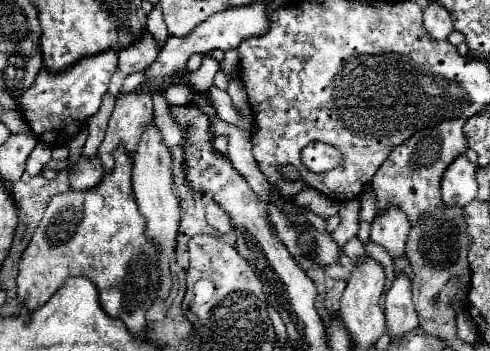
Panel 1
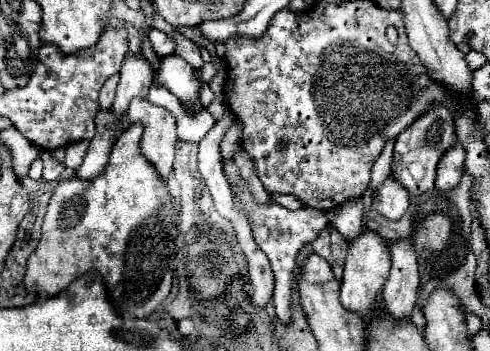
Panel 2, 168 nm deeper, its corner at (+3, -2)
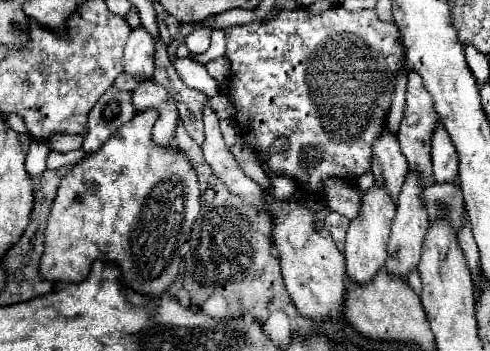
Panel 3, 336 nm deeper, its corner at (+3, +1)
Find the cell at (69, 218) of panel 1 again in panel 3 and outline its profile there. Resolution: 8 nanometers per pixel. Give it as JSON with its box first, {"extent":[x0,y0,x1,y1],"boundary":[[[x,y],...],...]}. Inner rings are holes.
{"extent":[39,110,199,296],"boundary":[[[157,110],[137,112],[133,120],[123,124],[95,154],[85,156],[71,168],[59,184],[51,214],[45,228],[45,250],[39,260],[39,278],[49,282],[82,282],[95,260],[115,262],[121,270],[123,284],[145,296],[161,296],[167,292],[179,272],[183,258],[181,248],[189,240],[191,226],[199,214],[199,182],[195,170],[183,152],[161,148],[151,140],[151,128]]]}

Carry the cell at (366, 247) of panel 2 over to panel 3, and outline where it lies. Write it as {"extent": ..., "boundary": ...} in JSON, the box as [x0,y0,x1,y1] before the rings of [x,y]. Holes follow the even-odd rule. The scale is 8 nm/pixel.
{"extent":[345,184,395,284],"boundary":[[[377,184],[363,194],[363,206],[355,220],[351,220],[351,226],[347,230],[345,238],[345,264],[347,264],[347,276],[355,284],[367,284],[373,280],[373,276],[385,266],[387,258],[387,242],[389,242],[389,230],[391,220],[395,216],[395,204],[389,200],[389,194],[385,188],[377,188]]]}

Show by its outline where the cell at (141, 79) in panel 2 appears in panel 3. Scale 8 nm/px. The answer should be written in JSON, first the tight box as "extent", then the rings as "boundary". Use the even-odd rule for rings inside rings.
{"extent":[123,28,155,80],"boundary":[[[135,28],[125,44],[123,66],[129,76],[143,76],[145,80],[153,78],[155,72],[155,46],[145,28]]]}

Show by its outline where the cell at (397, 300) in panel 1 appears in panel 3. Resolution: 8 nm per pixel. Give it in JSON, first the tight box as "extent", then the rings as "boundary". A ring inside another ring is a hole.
{"extent":[387,172,427,280],"boundary":[[[409,172],[407,180],[405,180],[405,188],[401,188],[399,200],[397,200],[397,214],[393,218],[393,226],[391,226],[391,240],[387,246],[387,272],[391,276],[397,276],[401,280],[407,280],[407,276],[411,274],[411,270],[417,270],[417,264],[421,260],[421,252],[423,252],[423,240],[427,234],[427,216],[425,216],[425,208],[421,208],[421,184],[417,184],[417,174]]]}

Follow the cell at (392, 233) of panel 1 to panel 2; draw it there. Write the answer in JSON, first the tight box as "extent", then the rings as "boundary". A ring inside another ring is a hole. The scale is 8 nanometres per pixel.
{"extent":[373,177,409,219],"boundary":[[[387,177],[383,185],[375,189],[373,209],[385,215],[387,219],[399,219],[407,211],[407,207],[409,207],[409,193],[399,183],[393,183],[393,179]]]}

